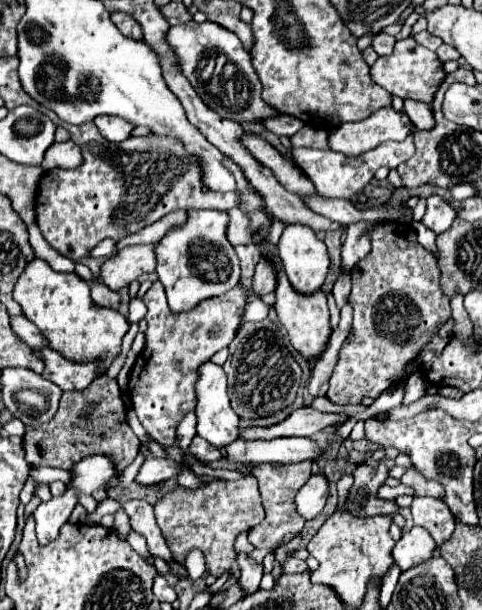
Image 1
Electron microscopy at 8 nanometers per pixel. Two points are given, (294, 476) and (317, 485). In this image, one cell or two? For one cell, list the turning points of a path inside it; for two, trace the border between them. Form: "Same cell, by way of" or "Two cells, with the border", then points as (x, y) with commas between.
Two cells, with the border (305, 521), (296, 510), (295, 497), (298, 490), (310, 479), (311, 474)

